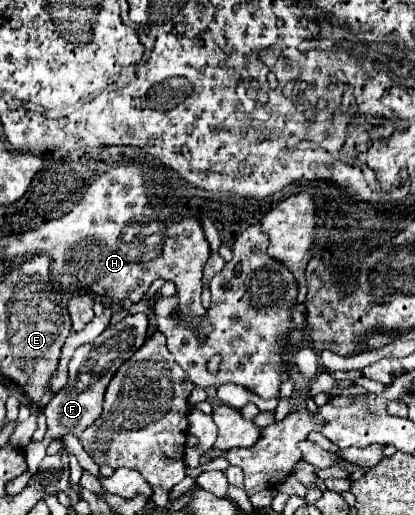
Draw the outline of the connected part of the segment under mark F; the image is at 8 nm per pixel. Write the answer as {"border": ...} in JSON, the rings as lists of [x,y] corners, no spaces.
{"border":[[[135,313],[127,315],[121,323],[117,323],[111,329],[105,329],[93,343],[81,345],[73,359],[69,361],[69,381],[67,385],[53,395],[53,399],[47,403],[43,409],[47,417],[47,437],[63,437],[65,433],[73,433],[79,437],[85,427],[89,427],[99,415],[101,415],[101,405],[103,405],[103,393],[117,373],[117,369],[145,343],[145,333],[147,333],[147,315],[145,313]]]}

